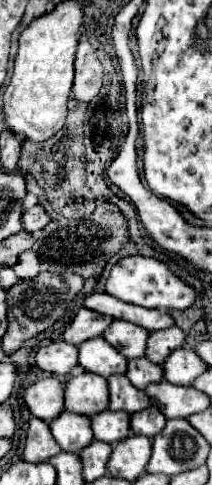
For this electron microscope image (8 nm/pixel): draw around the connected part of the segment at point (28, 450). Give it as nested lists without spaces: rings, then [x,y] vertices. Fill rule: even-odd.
[[[32,418],[28,426],[28,436],[26,436],[26,446],[22,460],[26,462],[46,462],[50,456],[58,454],[60,446],[50,434],[50,428],[44,420]]]

